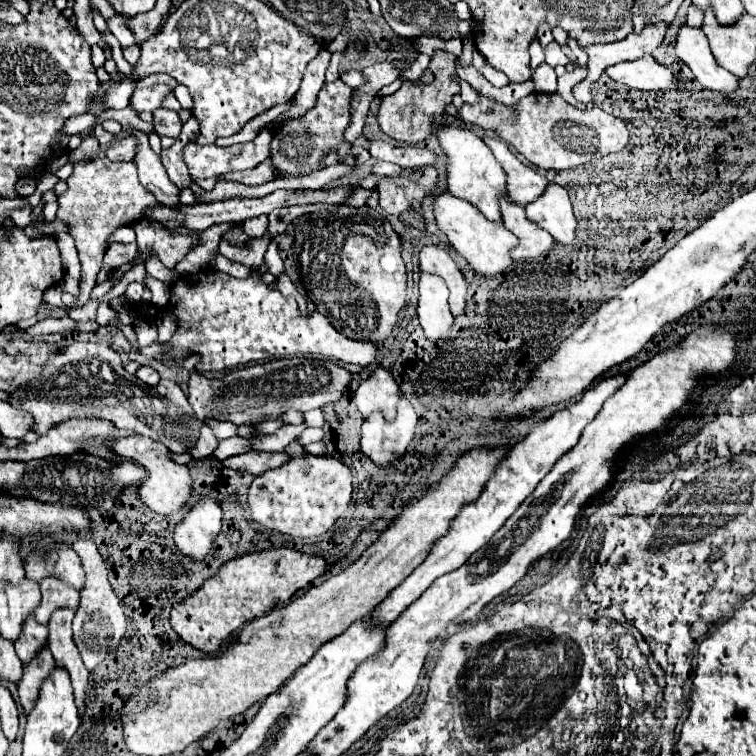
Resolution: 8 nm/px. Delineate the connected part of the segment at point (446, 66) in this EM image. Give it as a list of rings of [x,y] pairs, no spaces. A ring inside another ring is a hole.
[[[439,53],[431,59],[429,63],[429,71],[433,73],[433,81],[431,83],[403,83],[403,87],[381,99],[379,105],[379,113],[377,113],[377,123],[381,127],[381,131],[385,135],[389,135],[395,141],[403,141],[403,143],[411,143],[417,145],[421,141],[425,141],[427,137],[431,137],[435,133],[435,127],[441,123],[447,105],[451,105],[453,97],[461,91],[459,83],[455,81],[457,71],[455,71],[455,55],[451,53]]]

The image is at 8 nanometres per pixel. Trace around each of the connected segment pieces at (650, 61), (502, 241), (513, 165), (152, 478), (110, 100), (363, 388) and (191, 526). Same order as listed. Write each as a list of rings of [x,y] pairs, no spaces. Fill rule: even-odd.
[[[645,55],[637,61],[623,61],[613,67],[607,67],[605,73],[631,87],[631,89],[641,89],[641,91],[663,91],[663,89],[675,89],[683,91],[685,81],[679,79],[671,67],[657,63],[651,55]]]
[[[441,193],[435,199],[435,219],[437,219],[439,229],[449,237],[453,249],[469,263],[475,275],[491,279],[499,273],[505,273],[505,269],[511,267],[513,259],[509,251],[517,247],[517,237],[505,227],[487,221],[471,203],[457,199],[451,193]]]
[[[485,139],[485,143],[491,147],[493,155],[503,165],[503,169],[507,173],[509,195],[517,203],[521,203],[521,205],[533,203],[533,199],[537,199],[537,195],[541,195],[541,191],[545,191],[545,187],[551,183],[545,175],[539,175],[535,169],[523,165],[509,151],[509,147],[503,141],[499,141],[499,139]]]
[[[131,435],[131,437],[123,437],[123,439],[115,439],[113,449],[115,449],[115,453],[119,453],[127,459],[133,459],[135,463],[139,463],[147,469],[147,479],[139,485],[139,495],[141,495],[143,503],[149,505],[155,513],[173,515],[173,513],[179,513],[179,509],[189,505],[191,493],[193,493],[193,479],[191,479],[189,467],[177,465],[171,459],[171,451],[163,443],[153,441],[145,435]]]
[[[127,77],[127,79],[121,79],[119,83],[113,83],[105,97],[103,97],[103,103],[111,109],[125,109],[129,105],[129,99],[133,95],[133,87],[135,87],[135,79]]]
[[[377,367],[371,377],[359,385],[355,397],[357,409],[363,417],[369,417],[373,411],[381,411],[385,419],[393,419],[397,411],[397,399],[401,399],[401,391],[393,375],[387,369]]]
[[[201,497],[197,505],[185,515],[185,519],[175,527],[175,545],[191,561],[201,563],[211,553],[219,531],[221,507],[213,499]]]

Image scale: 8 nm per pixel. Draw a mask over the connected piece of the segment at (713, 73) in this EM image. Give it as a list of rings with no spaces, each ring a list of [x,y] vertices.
[[[683,23],[681,31],[677,33],[675,51],[677,57],[691,67],[693,75],[705,89],[723,95],[731,95],[739,89],[739,79],[733,73],[725,71],[721,65],[717,65],[701,29],[691,29],[687,27],[687,23]]]

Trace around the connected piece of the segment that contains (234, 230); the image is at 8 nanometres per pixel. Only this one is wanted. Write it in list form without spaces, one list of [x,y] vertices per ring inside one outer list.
[[[233,223],[233,225],[221,235],[221,239],[229,241],[231,245],[237,245],[237,247],[247,247],[247,245],[253,241],[253,237],[249,237],[249,235],[243,231],[241,223]]]

